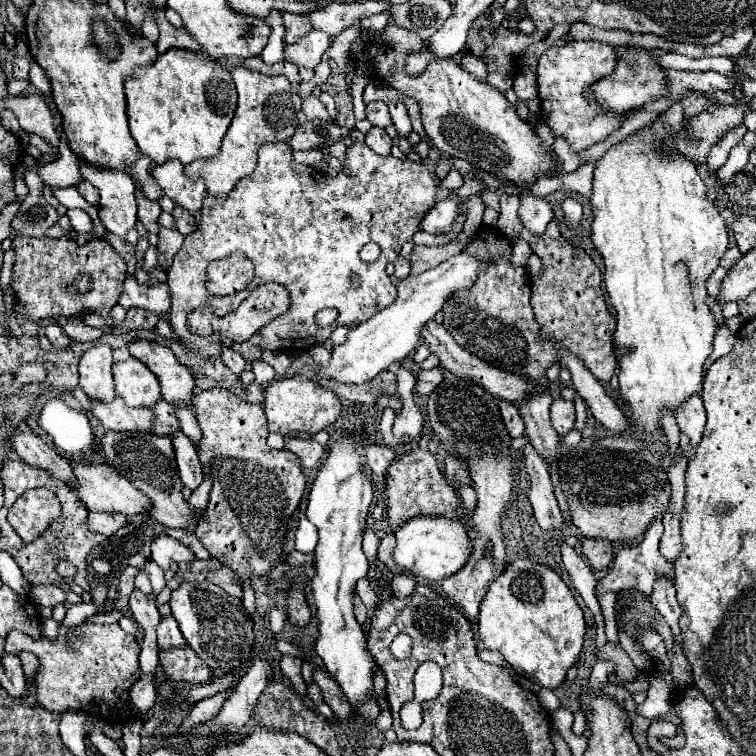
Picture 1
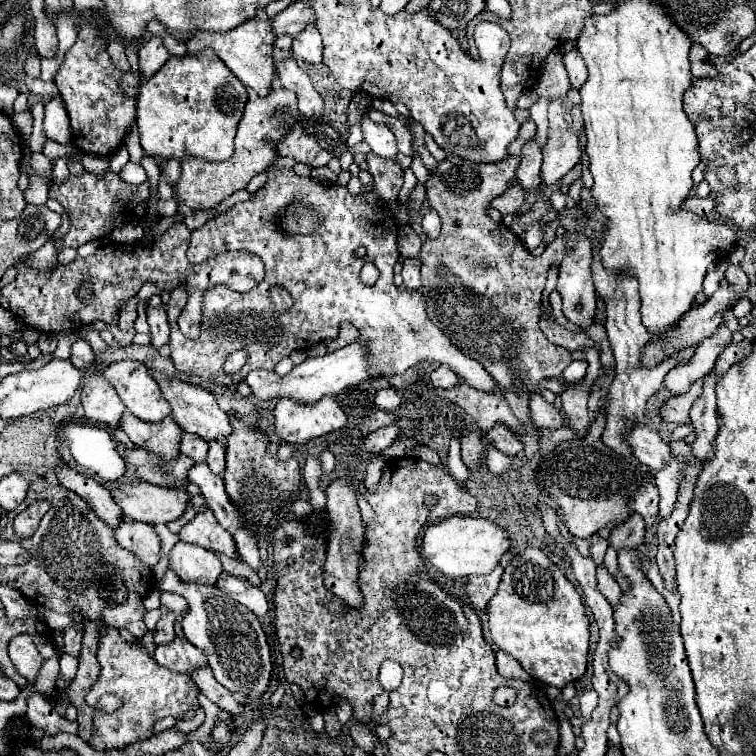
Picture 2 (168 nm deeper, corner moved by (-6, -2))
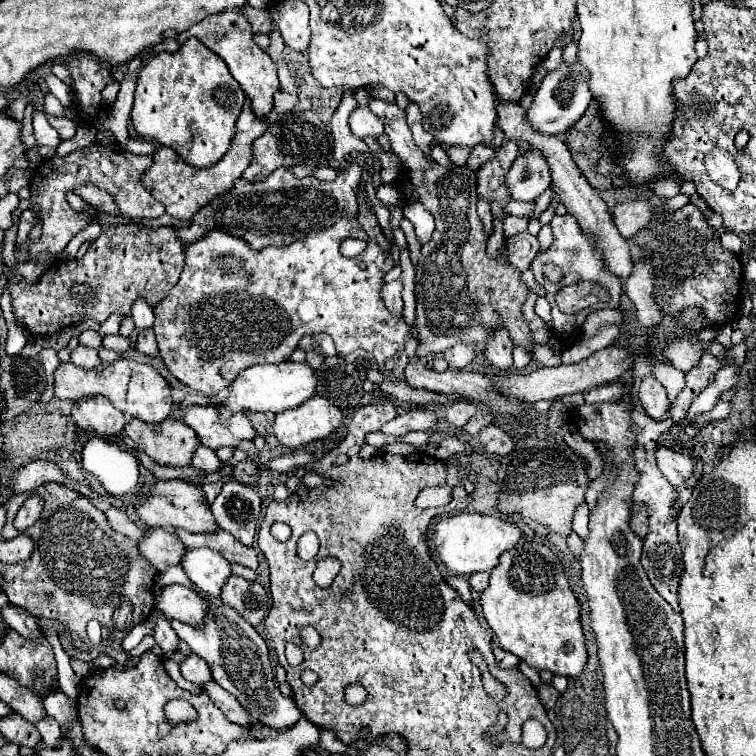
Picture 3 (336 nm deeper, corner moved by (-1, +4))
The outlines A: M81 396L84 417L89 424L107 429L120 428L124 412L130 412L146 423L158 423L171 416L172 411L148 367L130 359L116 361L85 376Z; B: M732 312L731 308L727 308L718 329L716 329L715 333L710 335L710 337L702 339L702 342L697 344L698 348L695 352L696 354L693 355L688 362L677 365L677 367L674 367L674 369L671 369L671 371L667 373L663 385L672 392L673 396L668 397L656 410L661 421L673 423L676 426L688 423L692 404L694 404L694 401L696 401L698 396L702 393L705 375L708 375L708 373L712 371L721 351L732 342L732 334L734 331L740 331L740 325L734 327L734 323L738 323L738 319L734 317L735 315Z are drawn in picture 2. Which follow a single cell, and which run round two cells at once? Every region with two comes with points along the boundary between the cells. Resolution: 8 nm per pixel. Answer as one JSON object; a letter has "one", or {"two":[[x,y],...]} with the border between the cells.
{"A":{"two":[[101,369],[102,376],[109,383],[127,411]]},"B":{"two":[[703,378],[698,378],[685,392],[673,396]]}}

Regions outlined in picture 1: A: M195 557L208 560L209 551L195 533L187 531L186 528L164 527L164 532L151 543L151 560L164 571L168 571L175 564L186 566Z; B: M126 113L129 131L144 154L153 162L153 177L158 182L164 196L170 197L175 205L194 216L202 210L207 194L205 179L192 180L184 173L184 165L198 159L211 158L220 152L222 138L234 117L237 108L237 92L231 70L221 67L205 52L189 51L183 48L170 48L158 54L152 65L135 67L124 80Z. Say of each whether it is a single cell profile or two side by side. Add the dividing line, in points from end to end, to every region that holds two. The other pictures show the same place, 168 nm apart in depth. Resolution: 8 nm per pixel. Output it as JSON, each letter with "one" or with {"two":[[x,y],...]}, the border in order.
{"A":{"two":[[163,533],[182,542],[196,556]]},"B":{"two":[[153,166],[170,159],[176,159],[182,166]]}}

